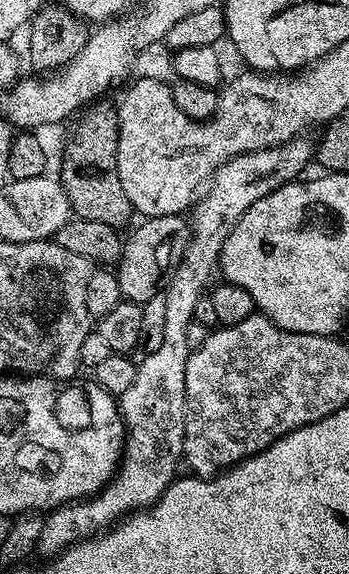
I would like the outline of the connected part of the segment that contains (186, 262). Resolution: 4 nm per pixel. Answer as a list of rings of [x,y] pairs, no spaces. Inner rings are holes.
[[[298,136],[281,146],[271,146],[267,150],[252,150],[235,156],[223,163],[209,179],[203,193],[191,207],[193,218],[191,217],[189,228],[189,243],[185,246],[183,256],[173,267],[170,280],[163,291],[167,304],[159,348],[155,352],[144,355],[137,362],[135,380],[131,384],[131,388],[127,388],[127,392],[123,392],[119,396],[121,418],[125,421],[125,448],[121,456],[121,465],[117,467],[117,473],[113,475],[112,480],[98,494],[93,494],[89,498],[78,498],[76,502],[68,502],[67,505],[59,506],[56,510],[48,511],[44,515],[42,532],[39,534],[36,547],[40,553],[45,553],[45,556],[56,556],[73,543],[108,530],[126,514],[152,506],[158,496],[178,477],[177,462],[179,466],[183,458],[181,449],[185,439],[185,377],[187,376],[187,360],[191,353],[187,346],[187,328],[194,321],[195,304],[199,301],[199,296],[210,289],[209,277],[218,269],[227,236],[233,231],[235,224],[243,216],[243,212],[247,212],[247,208],[251,208],[251,204],[255,204],[255,200],[263,200],[263,196],[267,196],[278,186],[284,186],[285,183],[294,181],[300,175],[297,173],[308,162],[312,163],[314,158],[314,143],[312,141],[309,143],[305,136]]]

